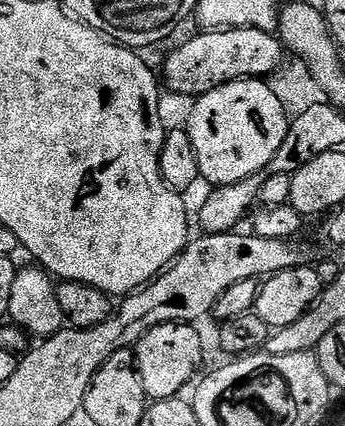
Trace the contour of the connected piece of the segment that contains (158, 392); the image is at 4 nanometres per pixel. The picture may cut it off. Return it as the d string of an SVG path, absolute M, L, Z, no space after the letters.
M166 323L149 329L139 338L133 348L135 368L139 370L141 385L148 400L174 399L183 393L191 378L194 380L200 374L203 339L199 336L199 329L198 326L189 323Z

